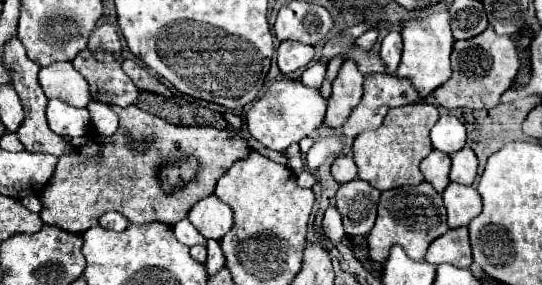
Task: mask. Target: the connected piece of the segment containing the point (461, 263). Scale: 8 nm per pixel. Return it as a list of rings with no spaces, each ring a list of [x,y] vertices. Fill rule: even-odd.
[[[458,227],[450,229],[442,237],[438,237],[426,253],[426,261],[432,265],[450,263],[462,269],[468,269],[472,265],[472,249],[468,241],[468,229]]]

